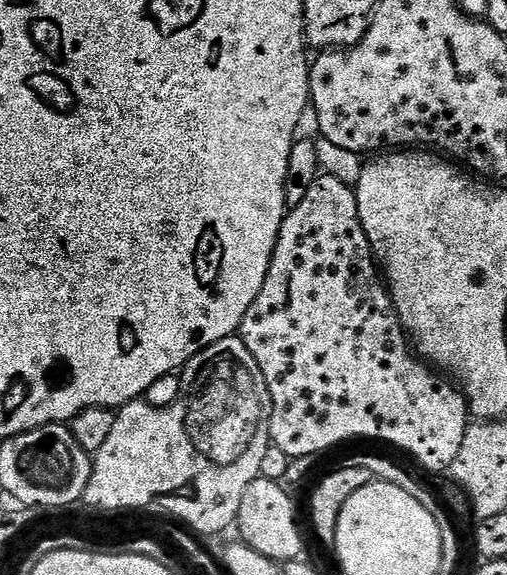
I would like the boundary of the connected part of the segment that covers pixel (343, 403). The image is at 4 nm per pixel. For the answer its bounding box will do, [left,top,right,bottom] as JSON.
[237,173,469,472]

